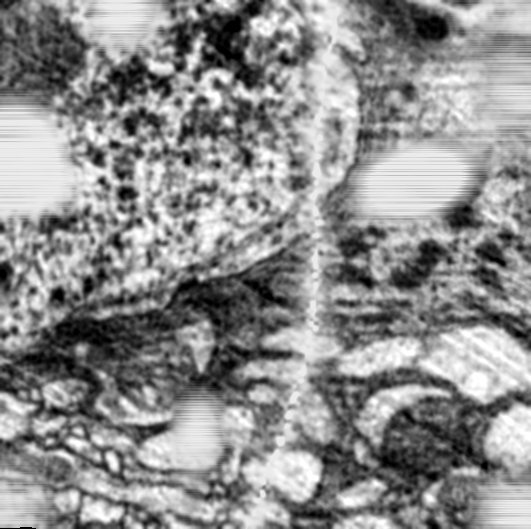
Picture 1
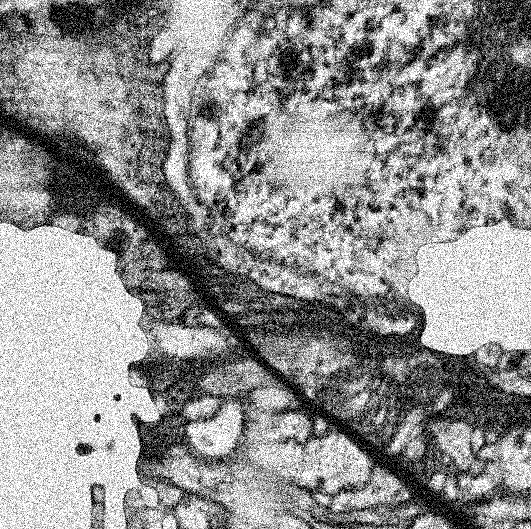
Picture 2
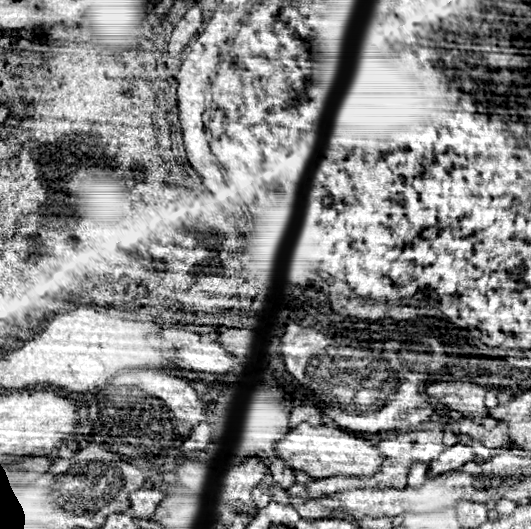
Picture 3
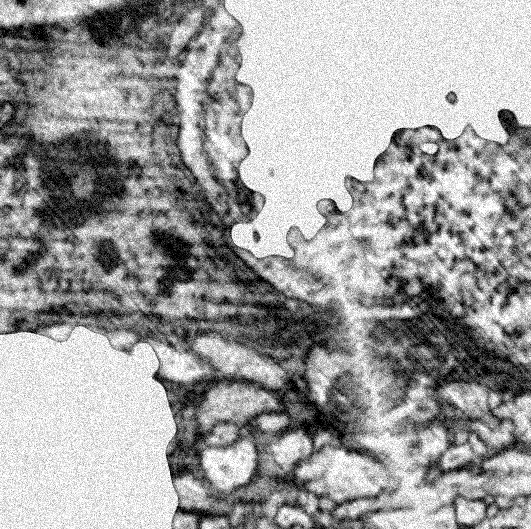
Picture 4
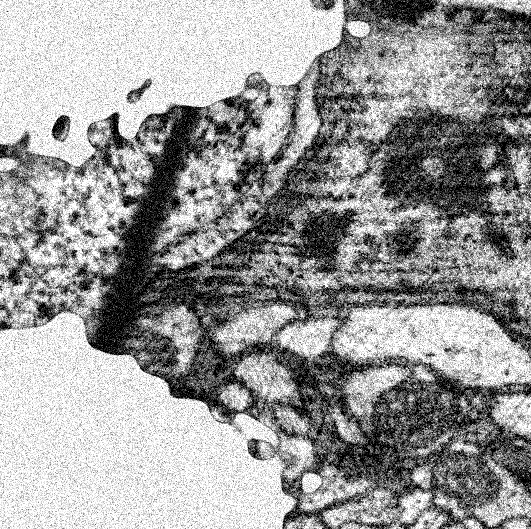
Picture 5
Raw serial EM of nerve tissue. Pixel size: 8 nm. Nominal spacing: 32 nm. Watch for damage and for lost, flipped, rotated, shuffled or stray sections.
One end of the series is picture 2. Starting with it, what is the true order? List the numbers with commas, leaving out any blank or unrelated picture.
2, 5, 4, 3, 1

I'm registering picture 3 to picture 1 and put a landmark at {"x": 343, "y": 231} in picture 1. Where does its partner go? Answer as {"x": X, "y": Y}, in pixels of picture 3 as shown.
{"x": 220, "y": 222}

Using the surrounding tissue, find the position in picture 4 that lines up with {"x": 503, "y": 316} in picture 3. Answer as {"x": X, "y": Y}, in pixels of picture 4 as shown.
{"x": 506, "y": 316}

